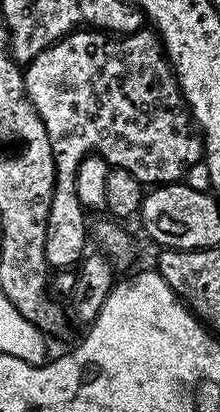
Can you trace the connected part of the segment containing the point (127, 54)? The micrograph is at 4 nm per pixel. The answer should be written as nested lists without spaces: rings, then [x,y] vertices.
[[[144,26],[138,32],[126,34],[112,34],[102,30],[76,30],[70,32],[67,36],[62,36],[54,44],[49,45],[45,50],[41,50],[41,54],[37,54],[37,58],[33,58],[25,65],[23,81],[25,82],[25,90],[27,91],[29,102],[37,110],[41,122],[45,122],[45,130],[49,134],[49,146],[55,155],[55,189],[51,195],[44,242],[45,258],[52,269],[74,269],[85,256],[83,247],[87,244],[87,234],[89,238],[89,232],[83,229],[85,209],[83,209],[81,202],[77,198],[77,186],[75,183],[77,182],[77,166],[81,166],[81,162],[86,156],[94,154],[107,161],[112,168],[129,170],[129,174],[138,176],[139,181],[144,186],[174,184],[182,181],[188,175],[190,167],[204,159],[203,137],[198,131],[193,130],[190,111],[183,102],[183,93],[180,92],[179,84],[175,80],[175,71],[172,70],[171,63],[167,61],[167,54],[163,50],[163,41],[159,39],[158,32],[150,27]]]

